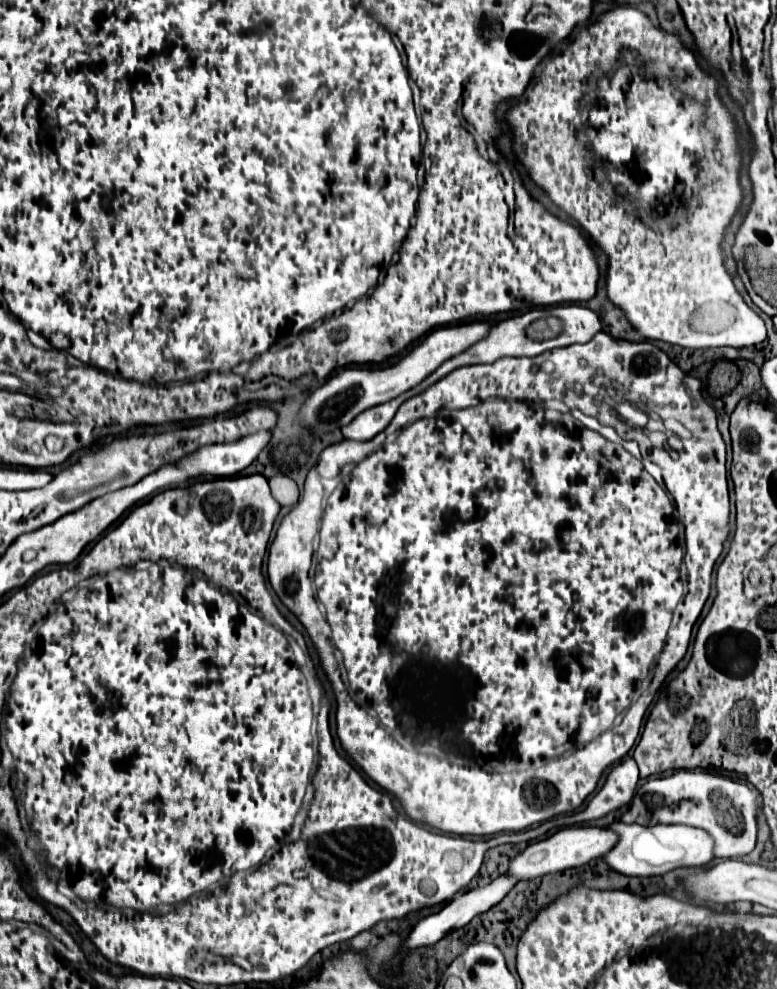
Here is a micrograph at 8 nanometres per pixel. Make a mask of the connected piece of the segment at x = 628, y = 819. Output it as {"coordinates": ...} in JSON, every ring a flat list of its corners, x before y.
{"coordinates":[[681,769,644,780,630,808,620,818,626,824,686,824,706,830,714,838,716,858,740,858,754,850,757,841,756,798,746,782,700,770]]}

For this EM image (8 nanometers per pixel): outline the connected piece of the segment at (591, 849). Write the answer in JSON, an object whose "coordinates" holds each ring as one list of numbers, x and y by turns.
{"coordinates":[[572,826,572,828,562,828,556,834,548,836,546,840,534,842,530,844,524,852,520,852,512,862,508,872,512,876,516,876,516,880,532,880,538,876,546,876,546,874,556,874,568,868,576,868,576,866,584,866,586,862,600,858,602,852,608,852,608,848,612,848,612,844,616,844,616,838,612,836,612,832,608,832,606,828,584,828,584,826]]}

